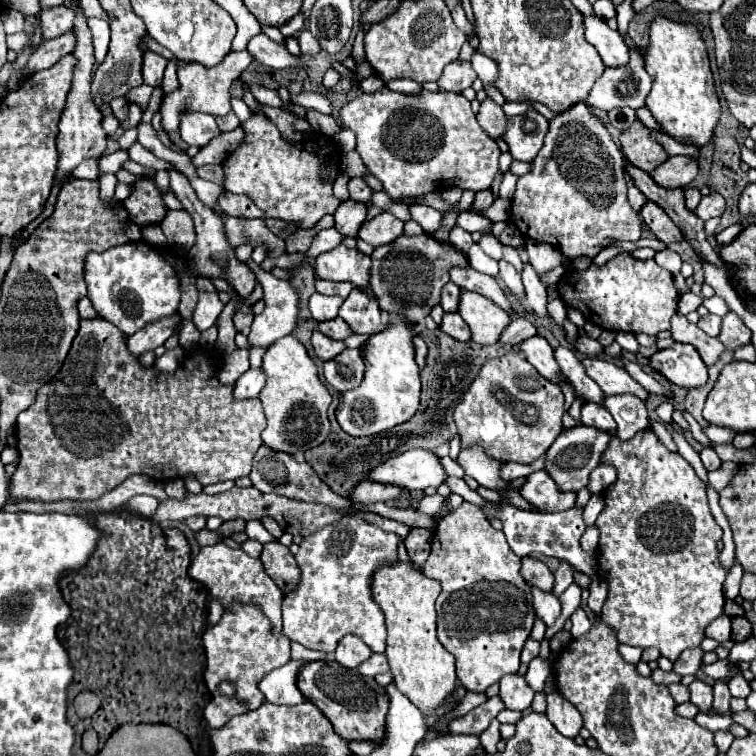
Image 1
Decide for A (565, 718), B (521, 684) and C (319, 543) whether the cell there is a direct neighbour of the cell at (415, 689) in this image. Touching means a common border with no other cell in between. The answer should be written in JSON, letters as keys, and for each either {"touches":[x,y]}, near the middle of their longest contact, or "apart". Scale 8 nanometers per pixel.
{"A":"apart","B":"apart","C":{"touches":[377,604]}}

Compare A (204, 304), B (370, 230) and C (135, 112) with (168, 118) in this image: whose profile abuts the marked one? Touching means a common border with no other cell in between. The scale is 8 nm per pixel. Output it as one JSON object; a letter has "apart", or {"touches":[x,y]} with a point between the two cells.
{"A":"apart","B":"apart","C":"apart"}

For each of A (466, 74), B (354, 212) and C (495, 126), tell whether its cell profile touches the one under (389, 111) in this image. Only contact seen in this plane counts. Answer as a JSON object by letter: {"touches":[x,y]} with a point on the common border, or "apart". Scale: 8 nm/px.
{"A":{"touches":[450,91]},"B":"apart","C":{"touches":[483,128]}}

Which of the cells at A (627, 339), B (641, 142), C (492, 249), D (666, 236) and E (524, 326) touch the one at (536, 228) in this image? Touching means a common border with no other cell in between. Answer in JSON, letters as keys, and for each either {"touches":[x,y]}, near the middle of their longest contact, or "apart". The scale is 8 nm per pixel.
{"A":"apart","B":{"touches":[622,152]},"C":"apart","D":{"touches":[641,219]},"E":"apart"}

